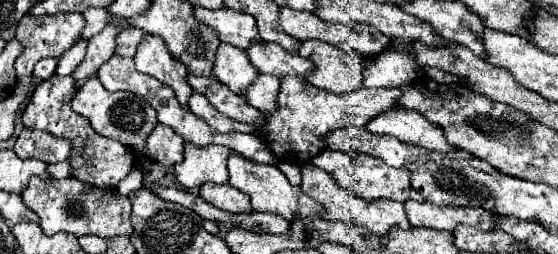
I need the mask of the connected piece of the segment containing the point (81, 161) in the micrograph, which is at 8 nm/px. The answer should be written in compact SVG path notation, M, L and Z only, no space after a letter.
M54 75L50 79L42 81L36 87L28 107L22 113L22 125L26 129L46 131L46 133L52 133L54 137L70 141L72 151L68 155L68 163L70 163L72 177L76 177L82 183L90 183L90 185L96 185L102 189L116 189L116 185L134 167L134 157L122 143L116 143L112 139L104 139L94 129L90 129L88 119L84 119L82 115L72 111L70 101L72 101L74 93L76 93L76 87L74 87L72 77L56 77Z

